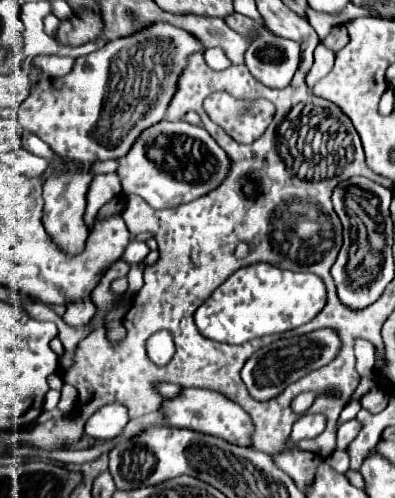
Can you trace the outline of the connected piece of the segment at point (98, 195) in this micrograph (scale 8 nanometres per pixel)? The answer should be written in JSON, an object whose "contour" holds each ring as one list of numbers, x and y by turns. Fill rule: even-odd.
{"contour":[[97,174,93,178,93,184,89,188,89,208,85,214,85,222,89,232,93,227,93,222,97,210,101,210,101,206,105,206,107,202,111,202,113,198,117,198,121,194,121,180,117,174]]}

